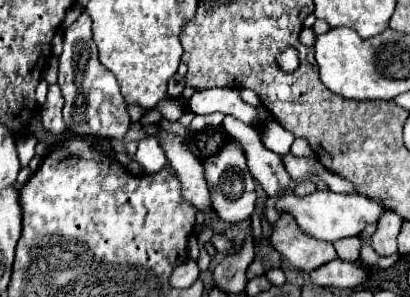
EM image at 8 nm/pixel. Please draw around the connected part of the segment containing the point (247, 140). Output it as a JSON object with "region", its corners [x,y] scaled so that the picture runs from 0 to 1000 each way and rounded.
{"region":[[[549,391],[544,424],[559,444],[559,458],[573,465],[573,478],[583,478],[583,492],[593,498],[602,566],[607,579],[617,579],[617,599],[641,626],[651,660],[685,653],[710,613],[710,593],[700,586],[690,552],[690,525],[651,505],[632,451],[612,424],[583,411],[578,397]]]}

